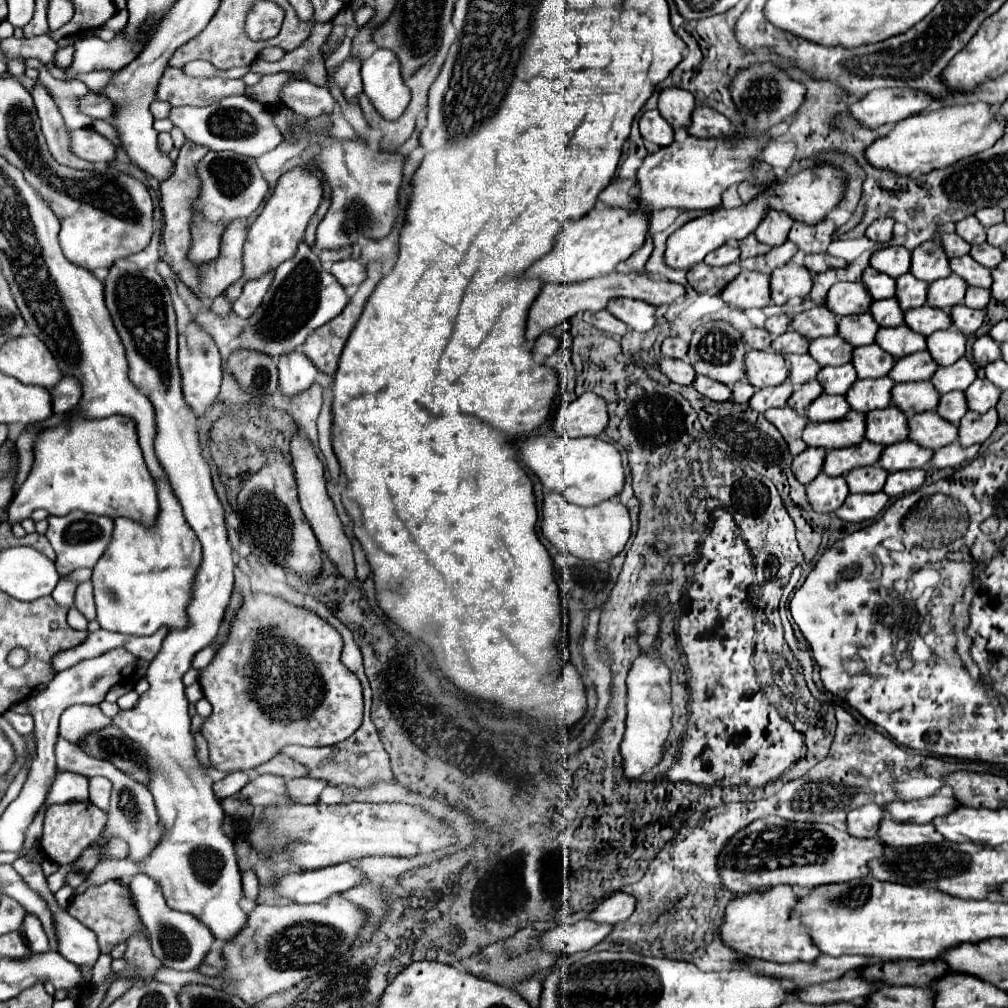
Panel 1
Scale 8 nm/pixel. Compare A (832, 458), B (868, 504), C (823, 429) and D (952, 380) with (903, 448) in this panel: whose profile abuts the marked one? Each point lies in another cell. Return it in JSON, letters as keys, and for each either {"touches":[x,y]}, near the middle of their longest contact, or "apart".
{"A":{"touches":[880,455]},"B":"apart","C":"apart","D":"apart"}

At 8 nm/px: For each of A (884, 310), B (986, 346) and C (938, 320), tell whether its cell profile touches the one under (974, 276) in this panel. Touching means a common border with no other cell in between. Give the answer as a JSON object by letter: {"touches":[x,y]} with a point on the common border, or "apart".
{"A":"apart","B":"apart","C":"apart"}

